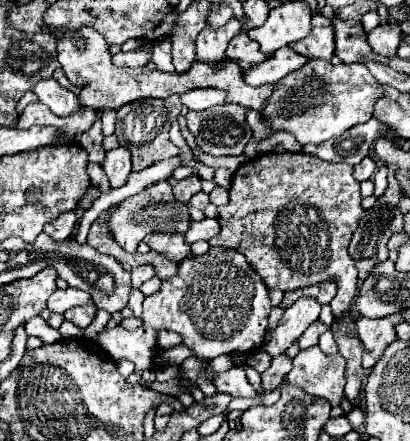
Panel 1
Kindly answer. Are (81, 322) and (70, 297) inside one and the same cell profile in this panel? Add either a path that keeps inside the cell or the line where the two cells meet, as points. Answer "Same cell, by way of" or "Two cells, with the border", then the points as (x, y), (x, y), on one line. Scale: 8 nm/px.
Two cells, with the border (63, 315), (64, 312), (66, 312), (66, 310), (69, 310), (70, 308), (75, 308), (78, 306), (93, 303)

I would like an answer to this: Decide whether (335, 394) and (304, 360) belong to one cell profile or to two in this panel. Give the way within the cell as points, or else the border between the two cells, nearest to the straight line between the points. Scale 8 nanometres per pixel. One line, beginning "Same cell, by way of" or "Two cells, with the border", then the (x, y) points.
Same cell, by way of (314, 380)

